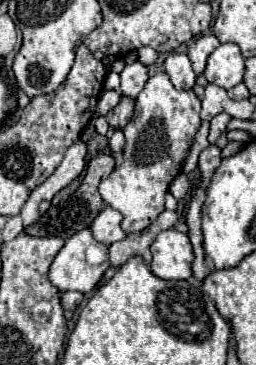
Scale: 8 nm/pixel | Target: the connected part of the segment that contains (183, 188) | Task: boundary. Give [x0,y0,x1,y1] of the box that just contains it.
[169,172,189,200]

